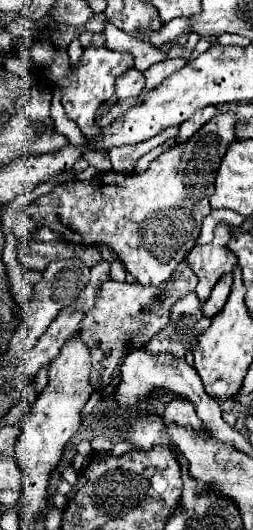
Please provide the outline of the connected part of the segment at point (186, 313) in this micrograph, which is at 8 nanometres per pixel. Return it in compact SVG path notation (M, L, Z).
M189 292L183 300L175 302L171 308L171 320L163 332L157 332L143 350L147 354L169 352L171 356L183 358L189 350L195 348L199 336L209 328L211 318L201 314L201 302L193 292Z

